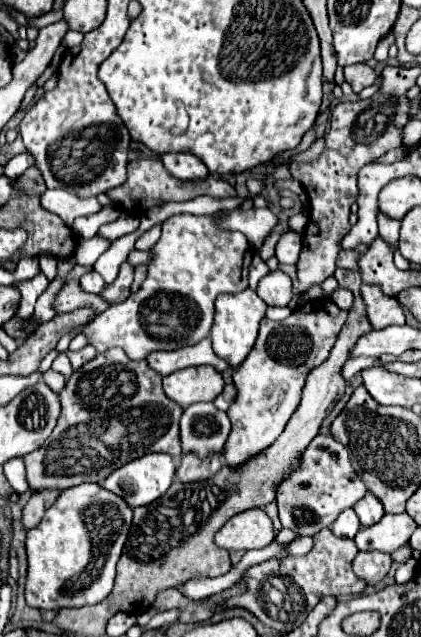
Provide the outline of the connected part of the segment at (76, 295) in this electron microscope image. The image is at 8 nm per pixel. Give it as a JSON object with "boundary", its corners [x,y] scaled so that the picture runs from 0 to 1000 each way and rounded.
{"boundary":[[[178,414],[169,427],[159,430],[159,440],[150,440],[150,452],[140,455],[140,465],[131,468],[131,490],[169,490],[183,484],[216,484],[226,490],[249,490],[264,477],[249,474],[235,462],[211,462],[188,452],[188,436],[207,430],[202,418]]]}

